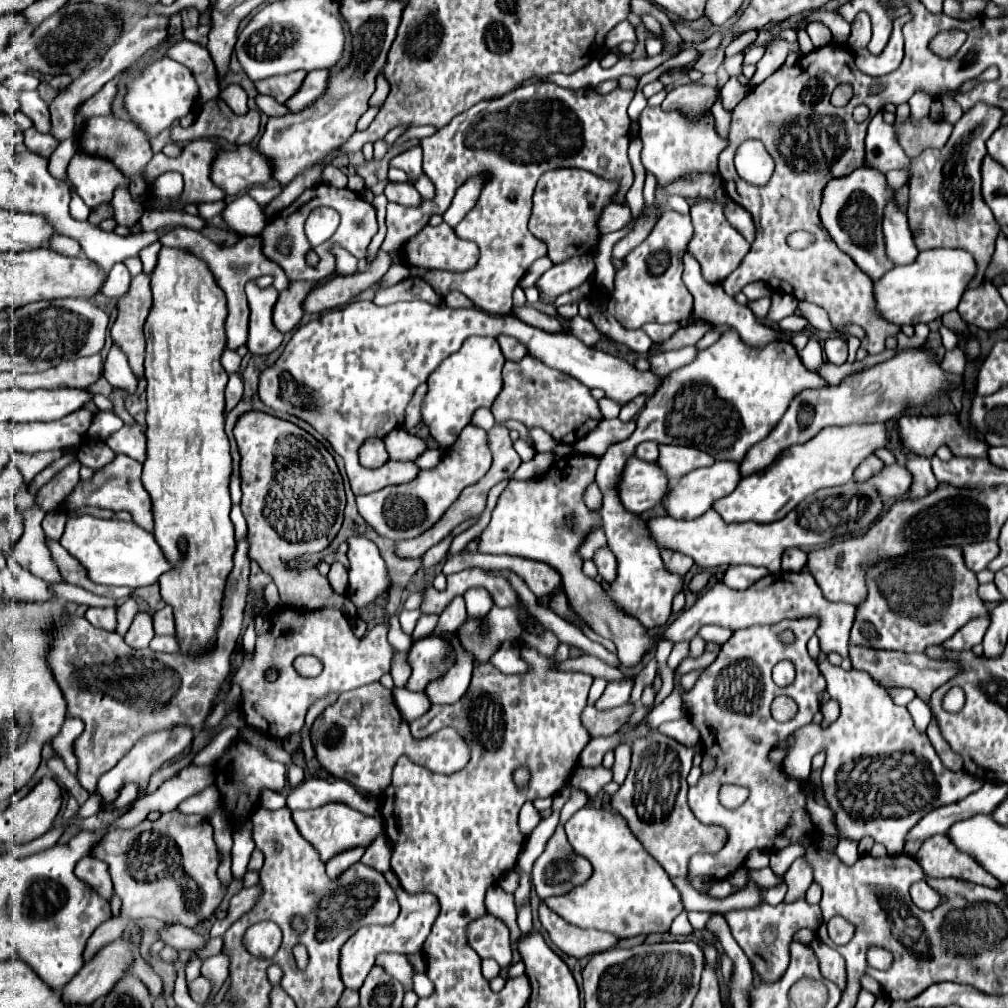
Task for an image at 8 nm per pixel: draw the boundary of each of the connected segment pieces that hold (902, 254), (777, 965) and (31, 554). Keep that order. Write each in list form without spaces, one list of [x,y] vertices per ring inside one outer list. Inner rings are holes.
[[[891,197],[889,205],[885,205],[883,233],[885,233],[885,253],[889,253],[889,259],[895,265],[907,265],[917,259],[919,251],[909,231],[907,215],[897,207],[895,197]]]
[[[805,899],[795,901],[791,905],[769,905],[769,903],[759,903],[749,909],[733,909],[723,913],[725,921],[731,927],[731,933],[739,947],[745,951],[745,955],[751,961],[751,967],[755,969],[757,977],[765,983],[773,983],[781,979],[781,973],[785,973],[789,965],[789,943],[793,941],[795,931],[801,927],[811,927],[817,929],[821,923],[821,909],[819,905],[809,905]]]
[[[34,504],[25,508],[24,512],[24,533],[21,539],[13,545],[13,559],[31,571],[33,575],[59,583],[63,581],[57,565],[53,563],[47,547],[45,547],[46,536],[41,527],[41,522],[46,515],[40,508]]]

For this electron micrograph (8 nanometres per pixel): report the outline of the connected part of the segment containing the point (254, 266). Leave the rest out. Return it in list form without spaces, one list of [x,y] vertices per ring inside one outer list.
[[[173,227],[175,231],[167,233],[161,237],[161,245],[167,245],[167,247],[177,247],[177,249],[185,249],[187,253],[193,253],[197,255],[199,259],[205,259],[209,263],[209,269],[213,271],[213,277],[217,281],[217,285],[223,289],[225,297],[227,297],[227,319],[225,319],[225,333],[227,333],[227,345],[229,349],[237,349],[241,345],[247,343],[247,323],[249,323],[249,305],[247,305],[247,299],[245,299],[245,283],[247,281],[253,281],[261,275],[271,275],[273,277],[273,287],[277,291],[283,291],[289,287],[289,279],[285,275],[285,271],[269,261],[263,253],[261,253],[261,241],[259,237],[241,237],[241,241],[231,247],[231,249],[225,249],[225,247],[219,247],[215,245],[211,239],[203,237],[201,233],[193,231],[193,229],[187,229],[187,227]]]

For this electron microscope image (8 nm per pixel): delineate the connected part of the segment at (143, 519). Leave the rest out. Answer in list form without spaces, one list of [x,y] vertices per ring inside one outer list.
[[[115,455],[115,459],[101,469],[101,473],[93,473],[89,481],[79,481],[79,485],[73,489],[71,497],[63,501],[63,509],[75,511],[81,507],[99,507],[99,509],[113,509],[113,511],[129,511],[133,515],[133,521],[143,527],[145,531],[153,531],[153,513],[151,513],[151,499],[149,493],[141,485],[141,463],[125,457]]]

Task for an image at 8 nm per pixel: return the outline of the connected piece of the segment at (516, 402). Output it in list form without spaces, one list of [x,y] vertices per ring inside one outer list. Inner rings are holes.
[[[529,355],[517,363],[507,361],[503,367],[503,381],[505,387],[497,395],[497,401],[493,401],[491,405],[495,423],[515,419],[523,423],[527,429],[531,427],[545,429],[557,443],[573,445],[579,439],[583,439],[589,431],[593,431],[603,419],[597,401],[591,397],[585,385],[581,385],[577,379],[565,373],[559,373],[557,369],[543,365],[541,361]]]

